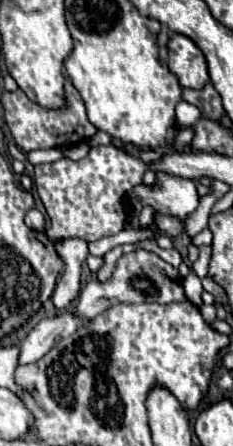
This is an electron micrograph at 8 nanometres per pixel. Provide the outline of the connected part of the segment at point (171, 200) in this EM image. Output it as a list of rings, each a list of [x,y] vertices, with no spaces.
[[[155,173],[155,183],[155,187],[141,183],[131,189],[131,193],[127,193],[127,199],[131,201],[133,209],[147,205],[153,207],[155,213],[177,215],[181,221],[185,221],[185,217],[197,209],[199,195],[191,179]]]

